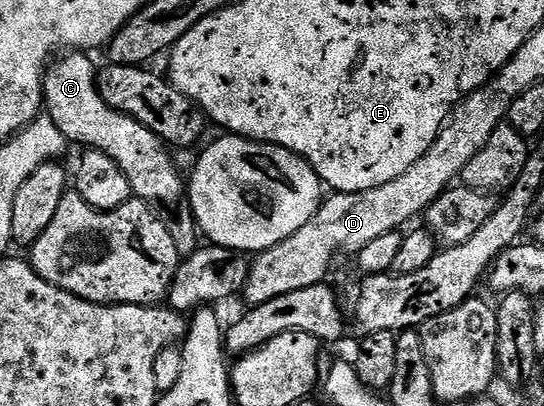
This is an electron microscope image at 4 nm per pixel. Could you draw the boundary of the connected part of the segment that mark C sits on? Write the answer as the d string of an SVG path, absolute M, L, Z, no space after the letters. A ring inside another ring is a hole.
M68 53L65 55L68 56L61 63L53 62L44 73L43 110L50 117L50 121L54 121L54 125L58 125L58 129L62 129L69 144L81 143L81 148L100 151L110 161L114 161L114 165L118 165L118 169L122 169L126 181L130 181L133 196L147 203L149 209L154 213L154 217L158 217L158 221L162 221L162 225L166 225L166 233L170 233L170 237L174 240L174 249L178 249L181 257L192 255L198 246L198 228L196 218L190 209L186 179L183 174L180 176L180 171L176 168L175 161L172 160L173 152L155 133L146 129L146 125L142 125L142 121L134 121L134 117L130 117L126 113L118 113L118 109L106 105L106 101L100 95L98 67L88 60L87 54Z

